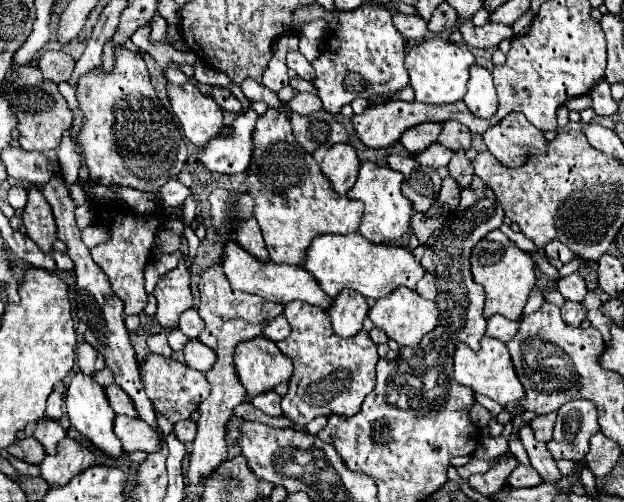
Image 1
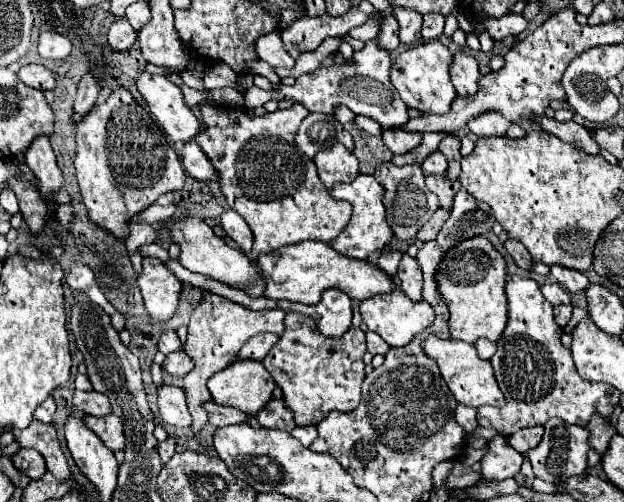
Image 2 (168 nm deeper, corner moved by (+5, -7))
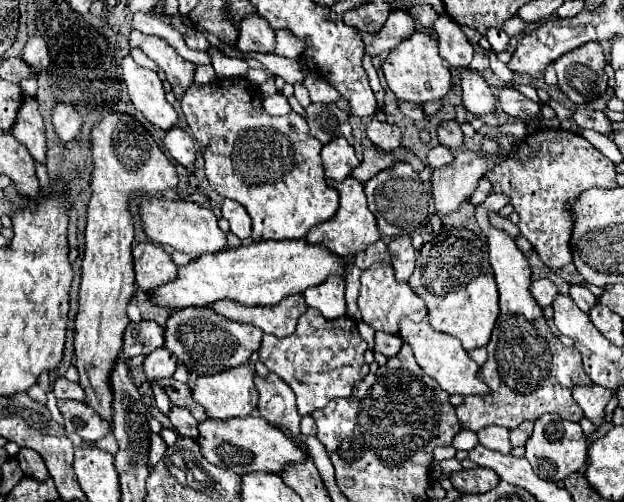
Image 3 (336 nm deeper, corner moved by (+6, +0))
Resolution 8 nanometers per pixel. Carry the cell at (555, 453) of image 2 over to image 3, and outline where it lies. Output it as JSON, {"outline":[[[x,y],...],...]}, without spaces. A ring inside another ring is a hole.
{"outline":[[[543,414],[535,422],[535,430],[525,444],[525,450],[527,450],[525,456],[531,462],[537,476],[541,476],[549,482],[561,482],[563,478],[577,472],[585,464],[587,436],[583,434],[583,430],[577,422],[569,422],[569,420],[563,420],[561,416],[553,416],[553,414]]]}

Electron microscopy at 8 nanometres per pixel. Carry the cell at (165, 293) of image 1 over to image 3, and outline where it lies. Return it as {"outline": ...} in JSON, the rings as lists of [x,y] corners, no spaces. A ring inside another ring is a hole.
{"outline":[[[141,242],[133,246],[133,260],[135,260],[135,282],[141,290],[157,290],[161,284],[167,284],[177,278],[177,266],[173,264],[171,256],[155,242]]]}

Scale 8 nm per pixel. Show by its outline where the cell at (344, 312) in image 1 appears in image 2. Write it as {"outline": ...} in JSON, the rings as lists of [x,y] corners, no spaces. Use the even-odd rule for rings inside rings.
{"outline":[[[326,289],[316,305],[300,305],[284,301],[282,309],[306,313],[314,319],[320,333],[326,337],[342,337],[352,325],[352,301],[338,289]]]}

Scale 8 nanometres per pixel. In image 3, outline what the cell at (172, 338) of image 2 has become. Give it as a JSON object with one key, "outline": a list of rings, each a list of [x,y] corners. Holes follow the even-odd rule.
{"outline":[[[142,320],[129,324],[123,336],[123,358],[133,358],[139,354],[149,354],[165,344],[163,328],[157,322]]]}

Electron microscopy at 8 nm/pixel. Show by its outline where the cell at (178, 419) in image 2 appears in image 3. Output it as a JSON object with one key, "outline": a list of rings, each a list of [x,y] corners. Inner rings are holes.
{"outline":[[[171,404],[169,420],[171,420],[173,428],[181,436],[187,436],[187,438],[197,438],[199,436],[199,432],[197,432],[197,420],[191,416],[191,412],[187,408],[177,406],[177,404]]]}

